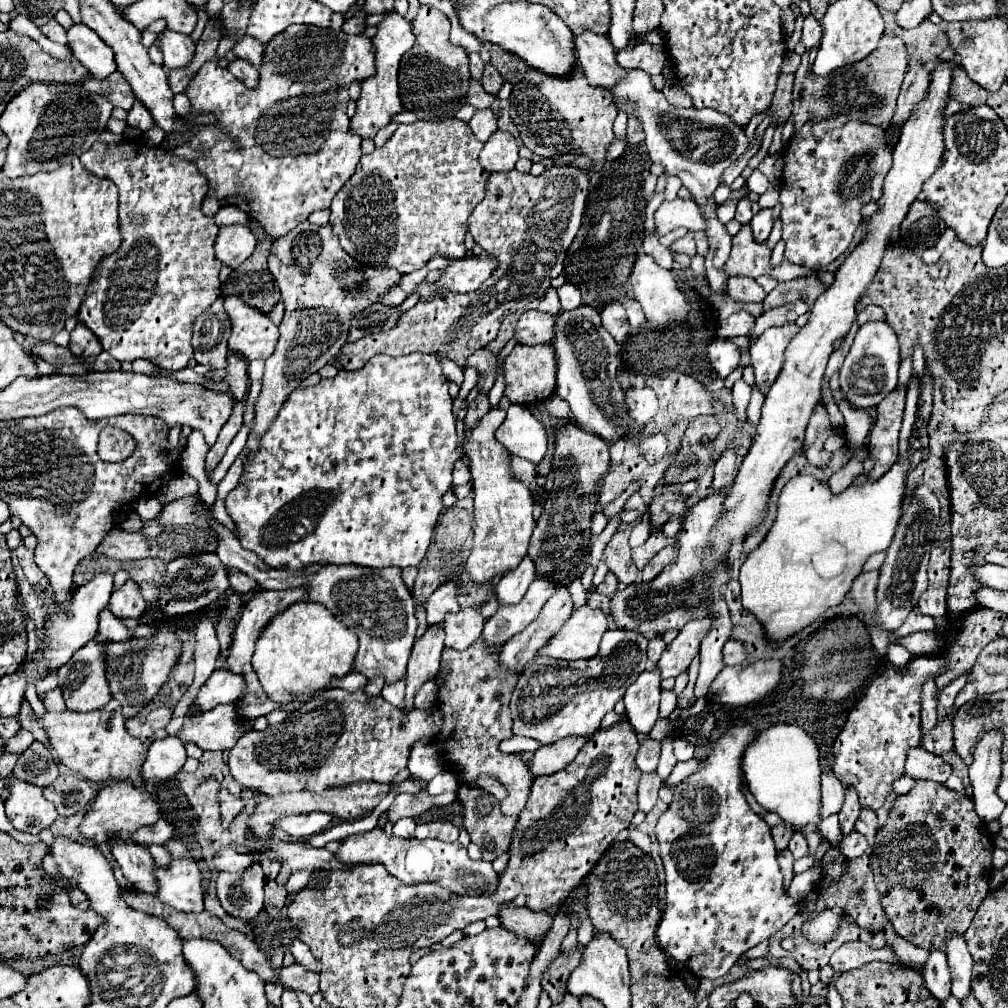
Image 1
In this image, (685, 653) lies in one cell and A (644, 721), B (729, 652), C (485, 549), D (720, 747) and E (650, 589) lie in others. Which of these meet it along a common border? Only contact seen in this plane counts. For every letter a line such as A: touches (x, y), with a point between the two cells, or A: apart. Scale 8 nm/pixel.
A: touches (657, 672)
B: apart
C: apart
D: apart
E: touches (708, 631)

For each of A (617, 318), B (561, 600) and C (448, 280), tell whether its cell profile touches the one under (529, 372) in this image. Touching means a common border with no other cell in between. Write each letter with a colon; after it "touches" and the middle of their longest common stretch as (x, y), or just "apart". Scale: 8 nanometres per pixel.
A: apart
B: apart
C: apart

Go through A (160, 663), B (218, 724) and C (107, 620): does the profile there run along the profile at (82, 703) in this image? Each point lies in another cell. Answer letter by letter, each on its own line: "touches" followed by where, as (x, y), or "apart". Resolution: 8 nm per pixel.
A: touches (105, 671)
B: apart
C: touches (103, 640)

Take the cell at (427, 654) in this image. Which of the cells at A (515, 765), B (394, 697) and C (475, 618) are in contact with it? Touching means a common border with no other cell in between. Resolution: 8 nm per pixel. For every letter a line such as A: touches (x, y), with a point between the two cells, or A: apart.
A: touches (439, 663)
B: touches (404, 693)
C: touches (444, 632)

